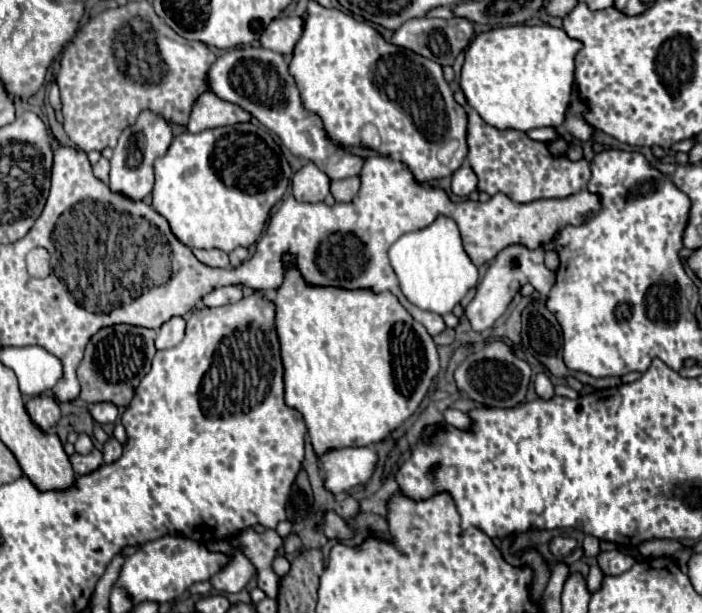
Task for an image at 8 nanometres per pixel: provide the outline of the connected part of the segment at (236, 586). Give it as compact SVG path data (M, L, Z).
M225 540L211 542L207 548L211 552L221 552L221 554L229 556L229 562L215 576L211 576L211 584L219 592L239 592L255 576L255 568L247 560L247 556L241 550L233 548L229 542L225 542Z

